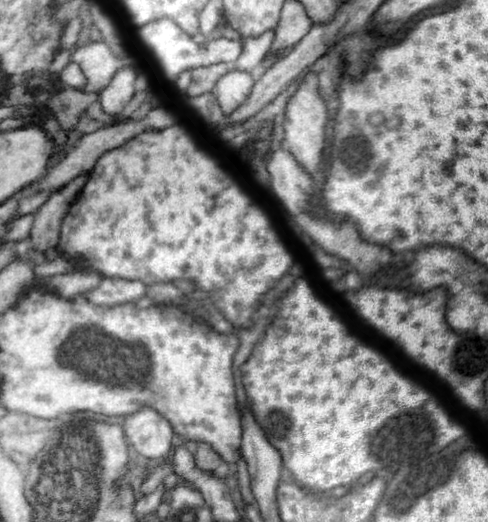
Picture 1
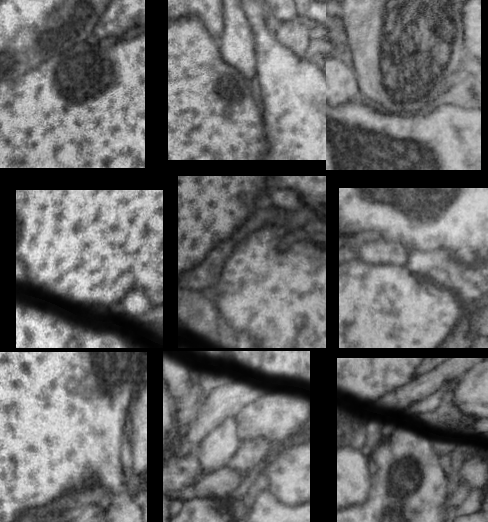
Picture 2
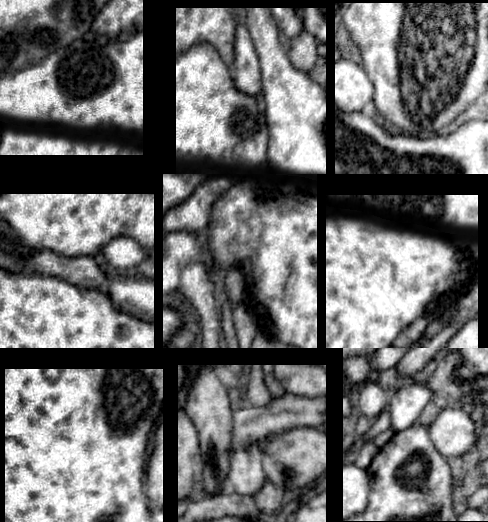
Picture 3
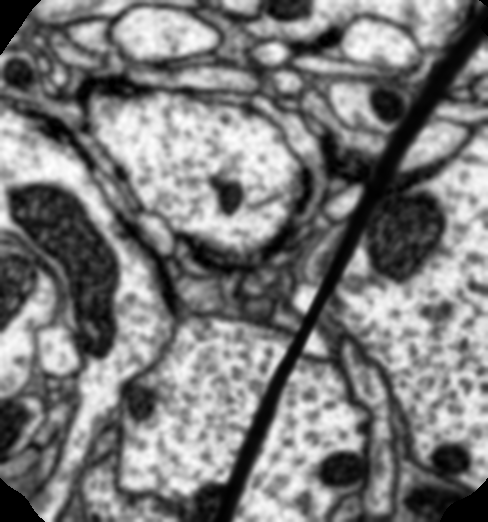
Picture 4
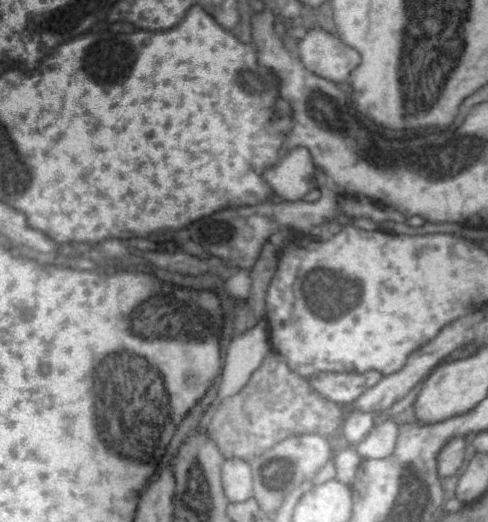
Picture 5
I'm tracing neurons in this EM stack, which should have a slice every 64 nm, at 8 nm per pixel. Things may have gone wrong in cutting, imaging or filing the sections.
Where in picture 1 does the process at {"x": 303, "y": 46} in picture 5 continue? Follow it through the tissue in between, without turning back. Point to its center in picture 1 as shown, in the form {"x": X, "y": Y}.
{"x": 151, "y": 434}

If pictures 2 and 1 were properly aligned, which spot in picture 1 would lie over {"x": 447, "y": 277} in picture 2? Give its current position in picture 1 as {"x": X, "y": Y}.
{"x": 63, "y": 268}

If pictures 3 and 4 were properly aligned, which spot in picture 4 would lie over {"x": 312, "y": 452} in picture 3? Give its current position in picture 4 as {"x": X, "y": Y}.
{"x": 351, "y": 105}

